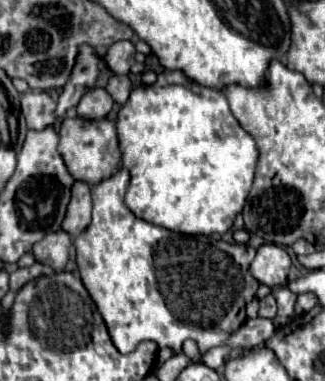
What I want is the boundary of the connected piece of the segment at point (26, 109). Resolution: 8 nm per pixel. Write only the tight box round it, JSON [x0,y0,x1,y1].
[21,91,55,129]

